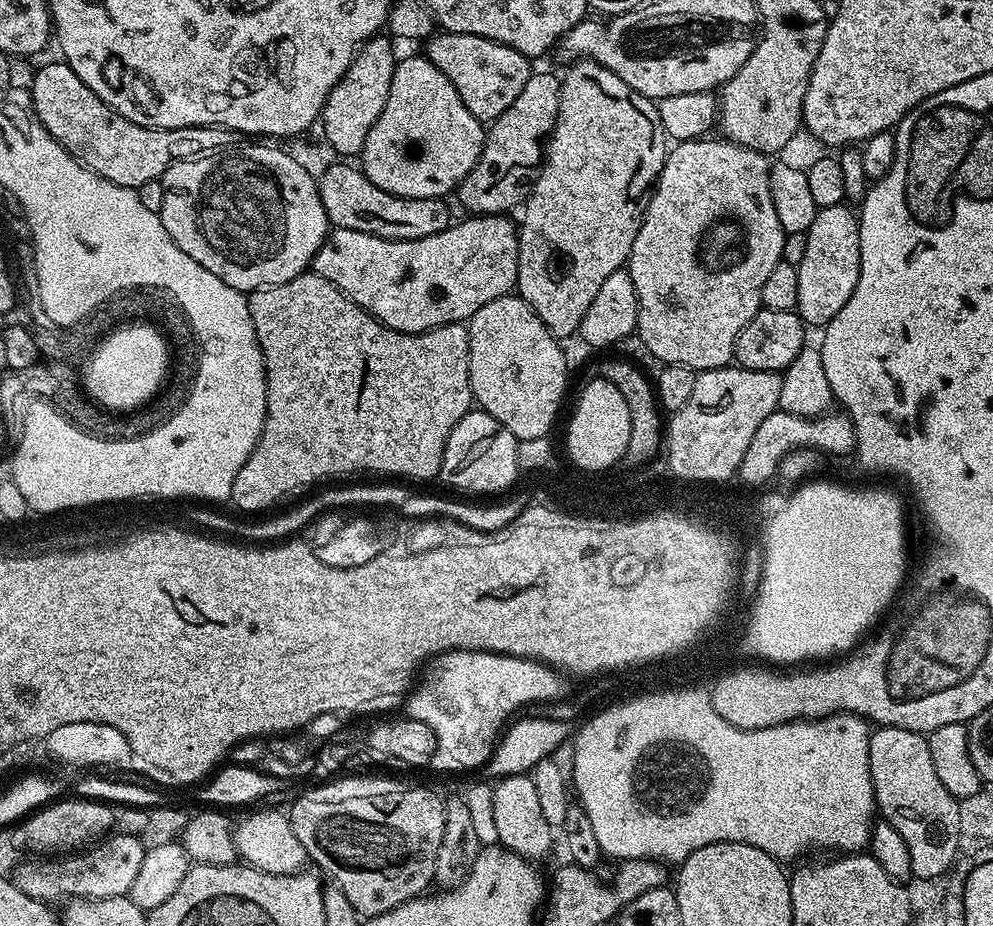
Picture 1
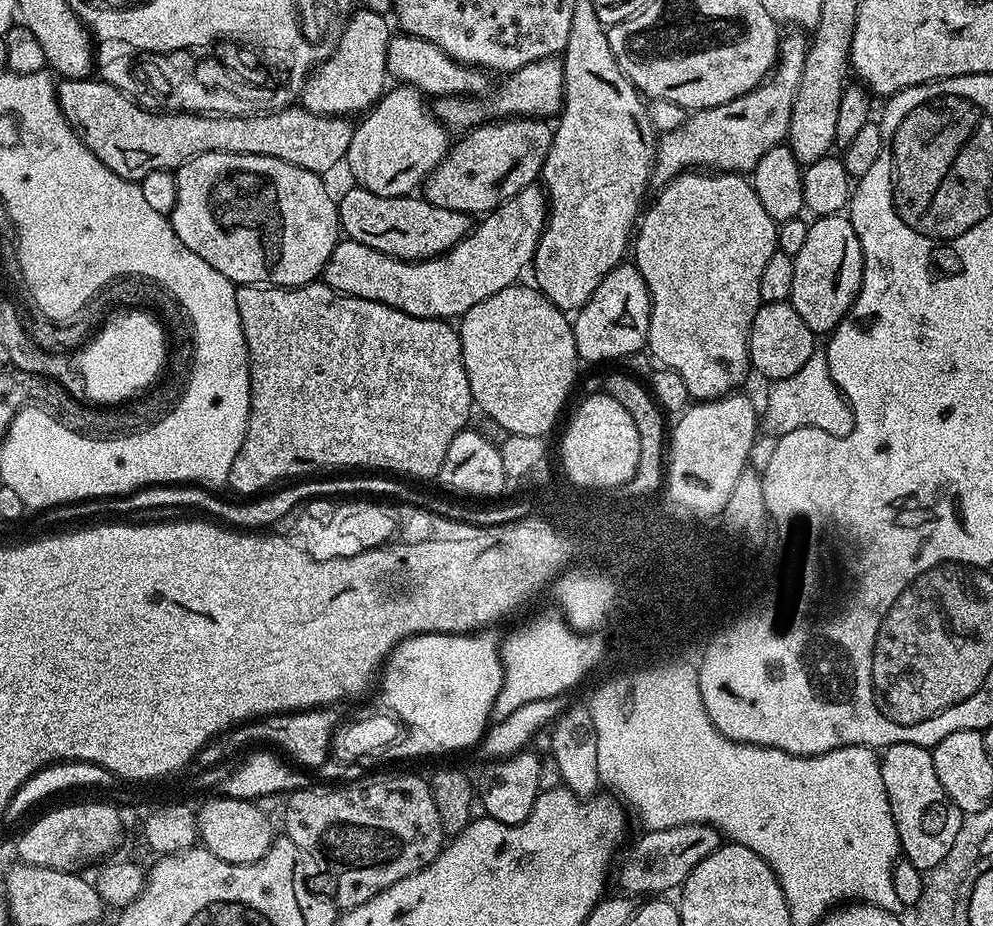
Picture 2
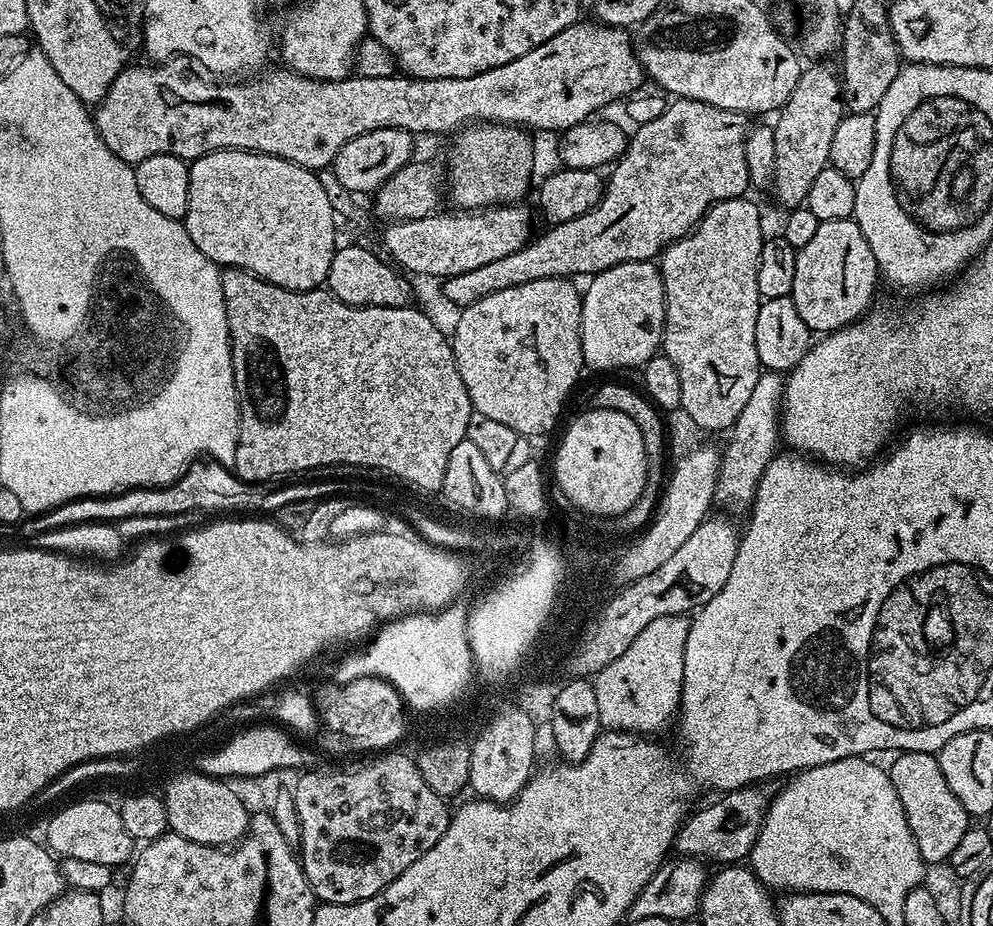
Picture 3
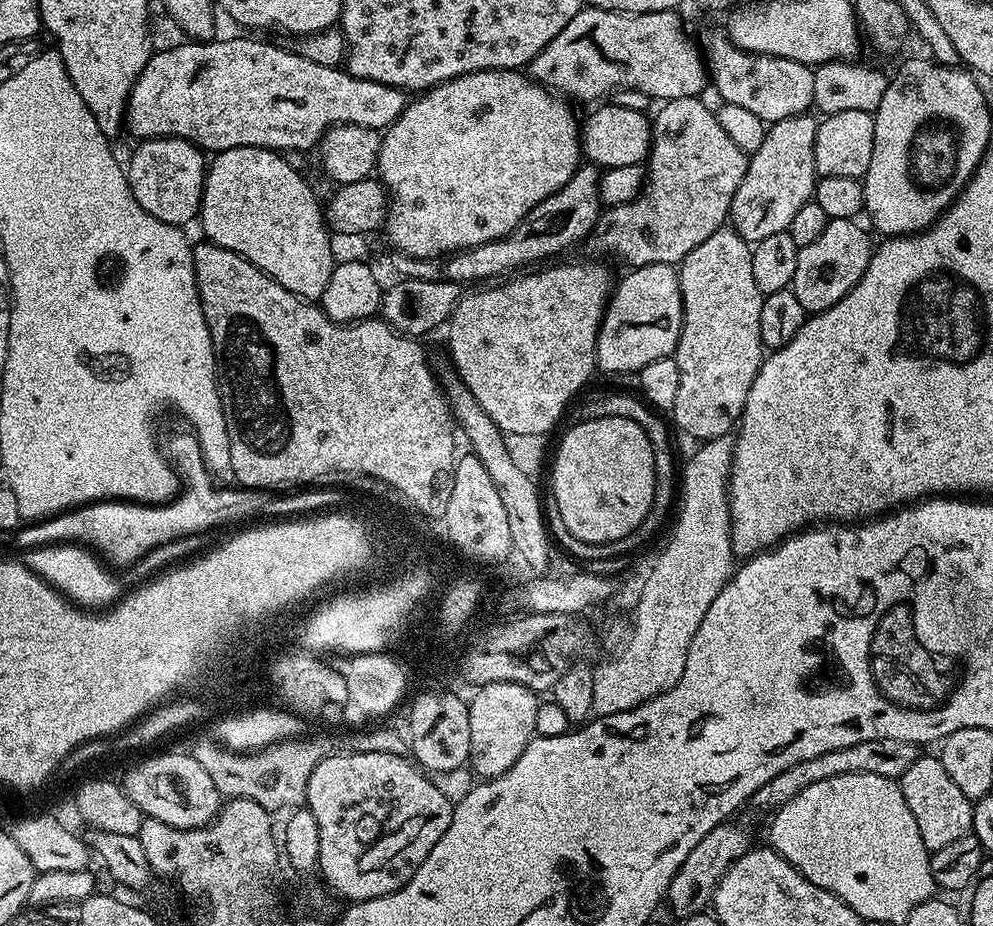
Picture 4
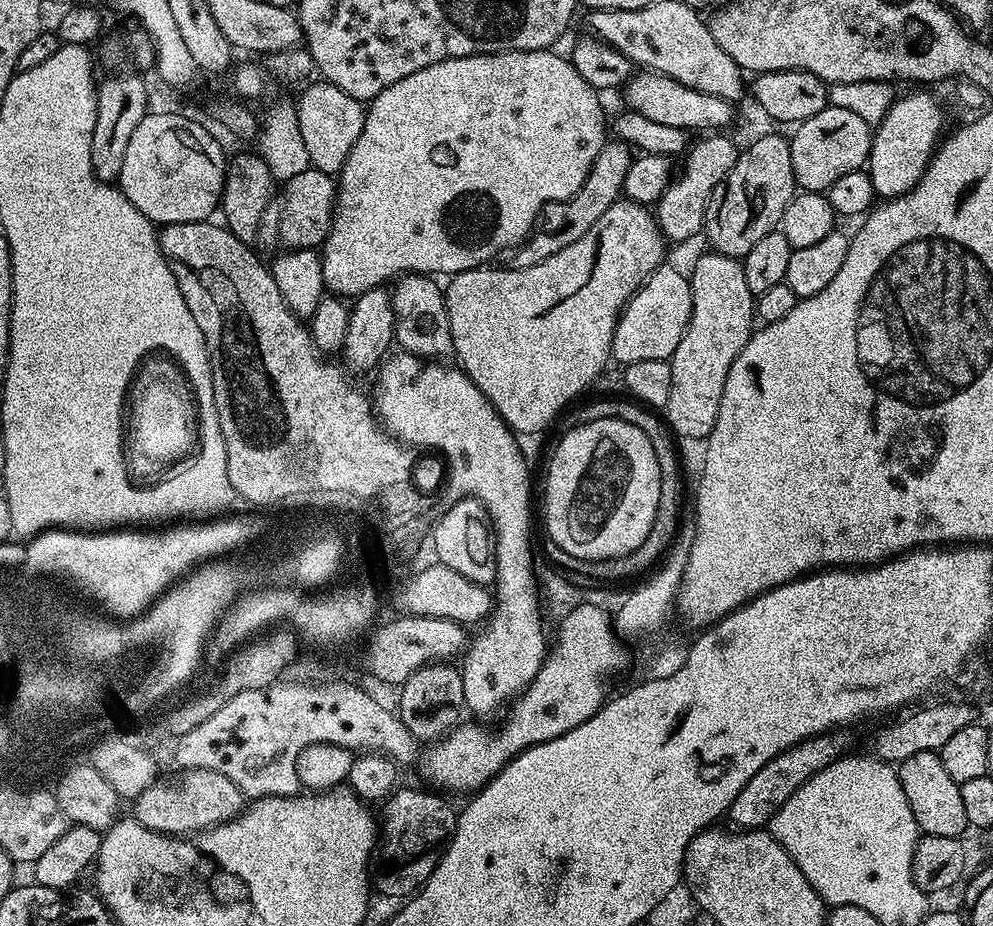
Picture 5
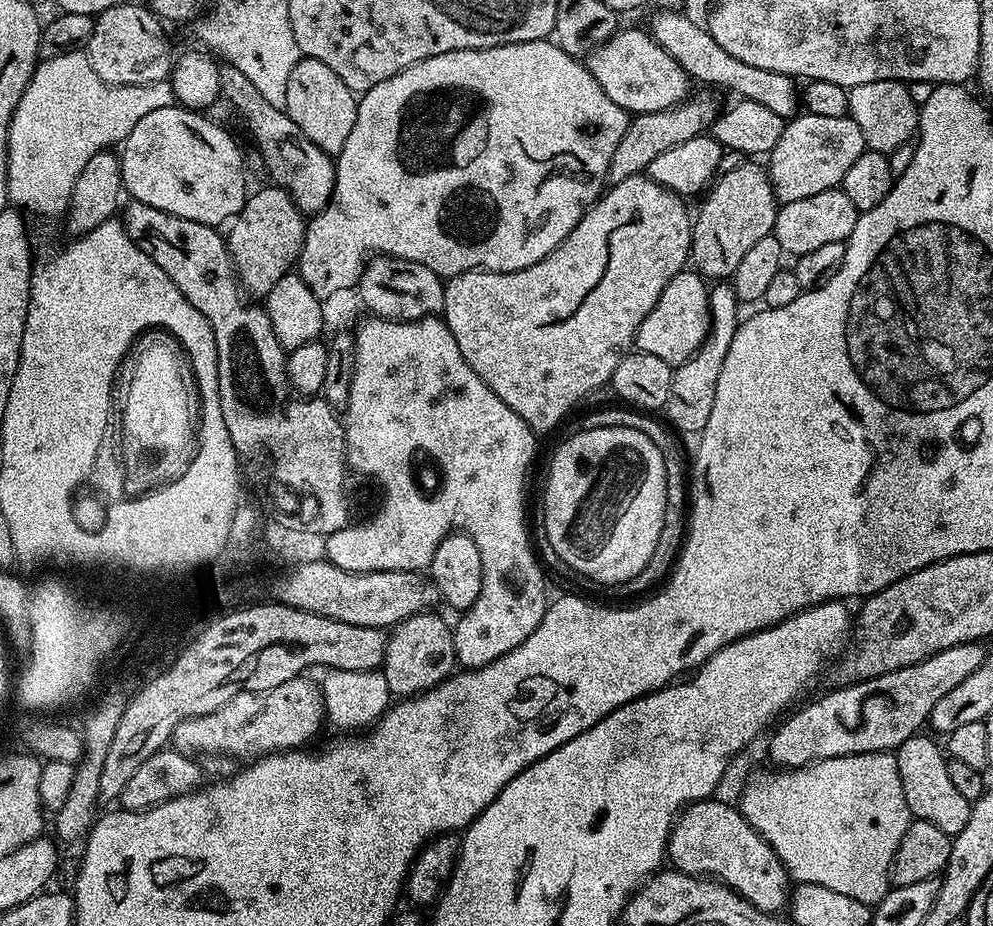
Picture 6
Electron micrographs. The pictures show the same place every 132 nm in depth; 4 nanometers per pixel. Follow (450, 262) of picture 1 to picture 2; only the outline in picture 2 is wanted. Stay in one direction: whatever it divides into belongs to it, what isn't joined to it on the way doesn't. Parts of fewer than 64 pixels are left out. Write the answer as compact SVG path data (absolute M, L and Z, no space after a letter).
M539 183L531 184L487 213L481 219L484 221L449 252L430 260L399 260L362 246L362 242L341 239L326 262L322 280L336 292L373 300L423 320L459 318L470 306L498 294L498 290L506 290L523 277L523 272L525 275L547 218L547 195Z

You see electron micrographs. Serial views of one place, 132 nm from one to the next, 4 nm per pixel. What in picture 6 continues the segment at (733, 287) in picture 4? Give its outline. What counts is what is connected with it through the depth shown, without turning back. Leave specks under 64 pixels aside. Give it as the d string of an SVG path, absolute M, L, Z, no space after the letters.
M713 283L708 294L708 305L712 325L708 327L708 333L700 349L686 362L675 365L670 382L670 394L663 406L663 411L668 412L667 423L672 423L680 432L703 432L710 418L710 409L714 406L714 386L718 386L718 374L722 374L722 362L726 362L726 350L730 350L730 342L734 342L736 327L741 322L741 305L731 283Z

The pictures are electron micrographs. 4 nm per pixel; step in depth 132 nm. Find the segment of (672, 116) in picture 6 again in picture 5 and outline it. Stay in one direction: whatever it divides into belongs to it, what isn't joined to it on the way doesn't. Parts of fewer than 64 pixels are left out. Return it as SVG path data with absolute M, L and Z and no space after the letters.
M612 138L605 142L598 158L594 158L594 166L590 166L590 174L586 174L586 182L582 182L579 190L563 205L564 213L561 214L556 229L553 232L533 231L524 243L511 249L507 257L509 260L506 260L507 267L526 270L526 266L538 266L538 262L546 262L550 254L566 250L570 242L578 242L578 238L582 238L582 234L586 234L586 230L590 230L590 226L594 226L594 222L598 222L598 218L602 218L602 214L606 214L606 210L610 210L610 206L614 206L616 201L621 199L626 174L633 159L633 149L622 140Z

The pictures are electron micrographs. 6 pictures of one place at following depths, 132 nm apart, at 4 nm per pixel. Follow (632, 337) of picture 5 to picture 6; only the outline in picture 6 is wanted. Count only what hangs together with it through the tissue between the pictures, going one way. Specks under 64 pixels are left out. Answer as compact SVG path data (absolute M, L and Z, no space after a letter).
M695 270L674 274L674 278L666 282L666 290L662 290L662 298L658 298L654 310L642 318L636 331L635 347L646 354L654 354L657 358L662 358L662 362L673 366L690 359L702 346L708 327L712 325L709 291L705 277Z

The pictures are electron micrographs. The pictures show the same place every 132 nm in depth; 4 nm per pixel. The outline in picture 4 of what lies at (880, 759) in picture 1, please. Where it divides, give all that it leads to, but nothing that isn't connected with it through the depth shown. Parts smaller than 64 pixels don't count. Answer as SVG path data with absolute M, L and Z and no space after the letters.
M917 755L910 770L900 776L898 783L902 798L906 798L906 806L910 806L910 814L914 814L914 822L918 822L918 834L922 834L922 842L929 853L942 850L942 846L950 846L950 842L958 842L958 838L971 833L973 801L968 800L950 779L950 774L946 774L946 766L942 766L939 755Z

